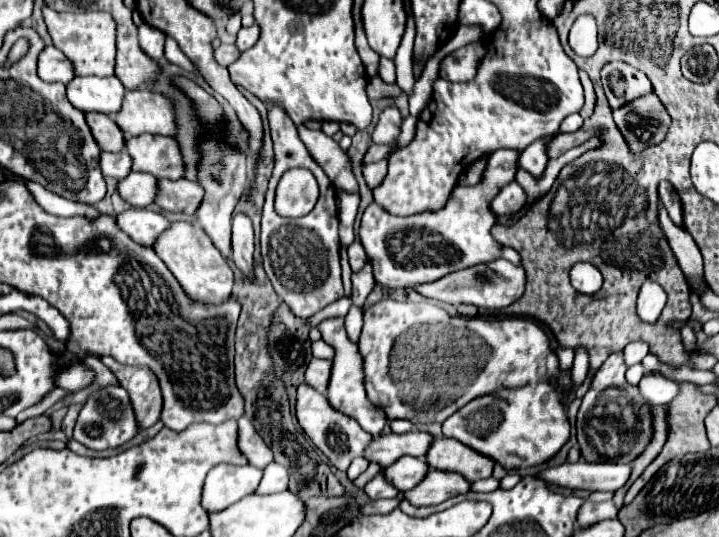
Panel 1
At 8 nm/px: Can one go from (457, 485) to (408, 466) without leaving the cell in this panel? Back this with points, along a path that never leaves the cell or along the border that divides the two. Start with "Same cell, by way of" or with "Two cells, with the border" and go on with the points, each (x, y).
Two cells, with the border (403, 493), (407, 492), (408, 490), (411, 490), (412, 488), (415, 488), (424, 479), (424, 476), (426, 476), (429, 469)

